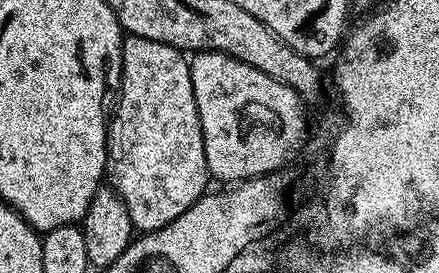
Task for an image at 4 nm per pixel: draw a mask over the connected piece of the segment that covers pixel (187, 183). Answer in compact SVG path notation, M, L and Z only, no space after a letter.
M124 36L123 80L117 94L117 113L118 109L119 121L112 120L109 125L105 177L110 188L121 195L136 230L140 234L152 233L185 215L185 211L189 211L189 207L202 199L209 189L205 143L197 103L193 99L193 79L188 58L165 43Z

